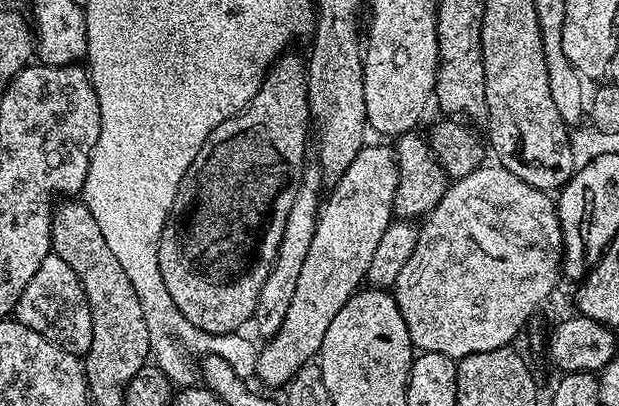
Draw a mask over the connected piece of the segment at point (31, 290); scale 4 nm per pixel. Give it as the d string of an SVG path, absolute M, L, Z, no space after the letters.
M51 255L44 259L44 263L40 263L36 275L28 279L28 287L24 287L20 295L16 319L24 323L24 327L32 327L32 331L44 335L70 353L85 355L88 351L90 308L80 287L80 279L76 279L76 271L72 271L72 267L64 263L64 259Z

